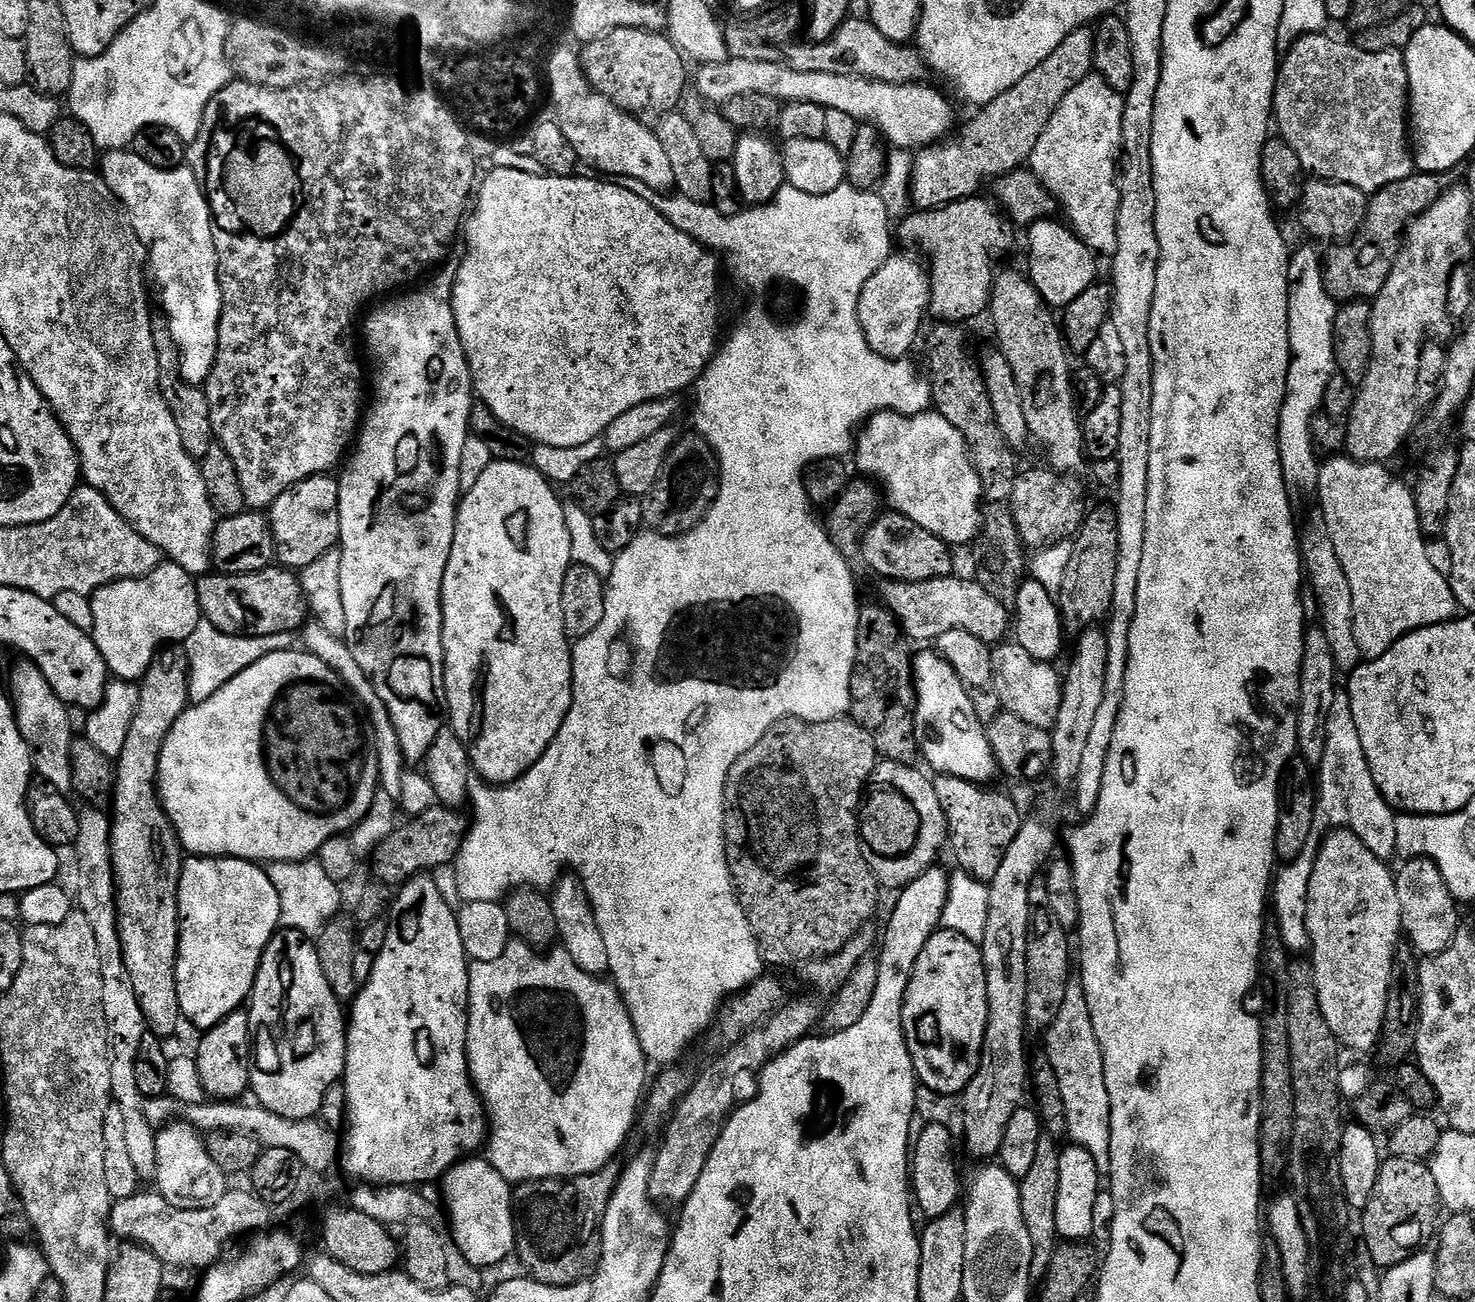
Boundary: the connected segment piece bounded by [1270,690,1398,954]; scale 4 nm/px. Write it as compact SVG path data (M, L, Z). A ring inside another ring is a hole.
M1337 690L1334 694L1334 702L1330 706L1330 718L1326 718L1326 750L1322 750L1322 758L1315 769L1314 783L1316 786L1316 813L1314 814L1314 826L1310 830L1310 840L1306 842L1306 850L1302 850L1302 854L1298 854L1298 858L1287 861L1275 873L1270 889L1270 908L1271 911L1276 911L1274 923L1280 927L1280 939L1288 947L1289 953L1292 954L1300 954L1296 952L1302 951L1303 948L1305 951L1306 948L1304 914L1308 907L1308 883L1310 882L1312 867L1316 861L1316 852L1320 848L1320 841L1325 834L1337 828L1347 828L1378 859L1388 862L1391 861L1391 856L1397 855L1397 813L1378 790L1378 786L1374 782L1374 774L1370 774L1370 762L1366 762L1366 754L1362 750L1362 738L1358 738L1358 726L1354 726L1354 714L1350 710L1350 698L1347 691Z

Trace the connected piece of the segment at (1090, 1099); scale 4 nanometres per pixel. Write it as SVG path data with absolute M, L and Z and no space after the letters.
M1079 975L1068 977L1066 1002L1058 1018L1046 1033L1048 1061L1058 1074L1058 1086L1062 1086L1062 1102L1066 1102L1068 1140L1073 1145L1087 1148L1097 1170L1107 1174L1110 1170L1110 1094L1106 1094L1106 1070L1102 1058L1102 1046L1098 1034L1094 1034L1094 1022L1090 1022L1090 1010L1086 1006L1086 994Z

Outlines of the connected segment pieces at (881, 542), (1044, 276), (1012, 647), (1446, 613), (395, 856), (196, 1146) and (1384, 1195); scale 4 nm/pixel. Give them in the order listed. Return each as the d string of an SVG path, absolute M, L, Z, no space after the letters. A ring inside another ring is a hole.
M885 511L866 530L860 556L885 581L926 582L939 576L953 575L953 549L945 540L938 539L930 530L922 530L918 522L910 522L901 512Z
M1045 218L1029 225L1026 275L1049 309L1063 310L1070 302L1074 302L1074 298L1086 294L1086 290L1097 283L1097 257L1065 223L1060 224L1055 220Z
M1001 642L992 648L992 669L1003 711L1022 718L1022 722L1030 722L1030 726L1051 730L1056 725L1064 690L1061 673L1056 673L1052 664L1030 658L1020 644Z
M1336 454L1321 463L1320 477L1314 489L1315 495L1320 495L1318 508L1324 514L1324 525L1330 534L1330 542L1334 542L1334 550L1338 550L1338 562L1342 562L1342 570L1346 570L1346 578L1350 578L1350 594L1354 598L1354 610L1352 611L1354 638L1358 642L1361 657L1370 660L1386 654L1386 650L1390 650L1390 646L1394 646L1394 642L1398 642L1406 633L1419 628L1429 628L1435 624L1447 624L1458 612L1456 595L1452 593L1449 577L1443 572L1434 570L1430 558L1426 558L1426 550L1424 549L1426 537L1420 531L1420 519L1418 518L1413 489L1409 485L1407 488L1394 473L1387 472L1386 469L1387 467L1384 464L1364 464L1361 460L1354 460L1347 454Z
M437 806L426 810L426 814L404 822L408 824L401 823L395 827L393 832L378 845L376 851L371 853L372 876L383 884L399 886L405 884L408 880L414 879L415 876L431 873L433 871L431 868L440 868L443 864L451 865L460 852L460 847L462 846L464 837L468 835L468 829L470 827L469 817L467 815L463 816L462 813L463 811L455 808Z
M169 1122L156 1132L156 1178L155 1191L170 1202L170 1206L178 1206L182 1210L202 1210L206 1206L214 1206L218 1198L229 1191L229 1177L210 1158L205 1137L187 1122Z
M1389 1155L1381 1163L1374 1192L1370 1195L1369 1204L1362 1211L1362 1240L1369 1247L1370 1258L1377 1268L1384 1270L1393 1264L1400 1264L1405 1256L1417 1251L1423 1245L1420 1243L1432 1231L1432 1235L1437 1231L1440 1212L1442 1213L1442 1205L1438 1186L1434 1186L1431 1167L1423 1160Z

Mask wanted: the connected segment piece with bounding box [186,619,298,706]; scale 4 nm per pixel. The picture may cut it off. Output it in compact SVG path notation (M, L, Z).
M201 619L194 634L190 634L190 638L186 641L190 662L189 701L196 706L204 705L207 700L212 699L214 694L218 694L222 690L222 686L226 686L230 682L230 678L244 675L248 668L254 666L254 662L266 660L270 654L275 652L291 652L297 647L297 644L297 637L290 632L273 636L231 636L229 632L216 628L210 621Z

